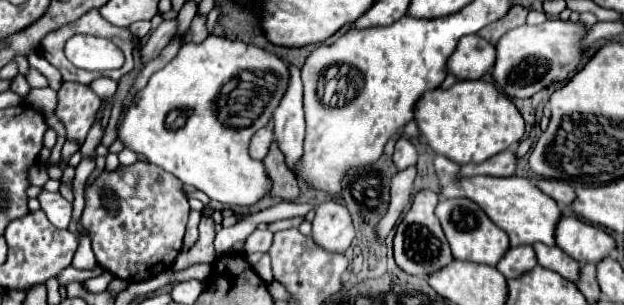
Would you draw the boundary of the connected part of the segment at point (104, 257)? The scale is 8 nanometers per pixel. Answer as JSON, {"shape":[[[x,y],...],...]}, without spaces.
{"shape":[[[137,161],[129,167],[119,165],[115,171],[103,169],[101,175],[85,187],[85,209],[81,215],[81,227],[91,237],[97,263],[123,281],[145,281],[157,273],[167,271],[181,253],[187,219],[189,201],[183,183],[175,175],[145,161]]]}

